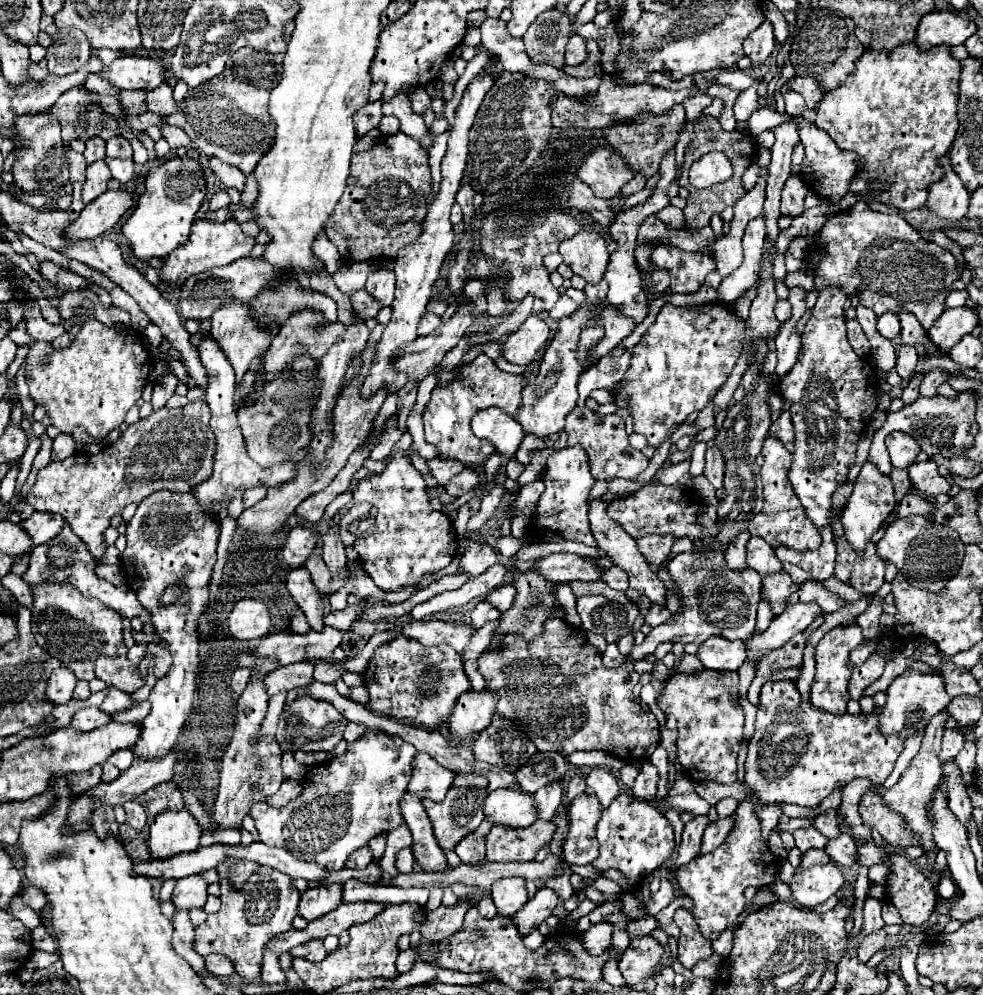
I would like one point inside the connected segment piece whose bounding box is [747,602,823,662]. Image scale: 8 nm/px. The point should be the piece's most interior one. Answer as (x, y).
(797, 617)

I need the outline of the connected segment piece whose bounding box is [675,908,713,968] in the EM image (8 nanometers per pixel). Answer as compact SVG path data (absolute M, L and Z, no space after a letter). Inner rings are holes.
M679 908L675 912L675 924L681 928L677 958L685 968L693 968L699 960L705 960L713 954L711 942L707 938L703 938L703 934L699 932L699 926L689 910Z

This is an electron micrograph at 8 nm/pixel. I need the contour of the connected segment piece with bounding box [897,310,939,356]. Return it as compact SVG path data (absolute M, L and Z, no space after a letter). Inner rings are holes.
M899 310L897 316L901 320L901 340L903 340L903 344L923 344L933 356L939 356L939 352L935 350L935 344L931 344L925 338L927 332L923 330L923 326L915 318L915 314L911 314L907 310Z

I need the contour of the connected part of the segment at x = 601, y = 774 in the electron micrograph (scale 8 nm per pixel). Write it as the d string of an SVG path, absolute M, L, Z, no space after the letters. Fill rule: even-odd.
M591 768L587 778L587 794L595 794L601 802L603 808L607 808L611 804L611 800L619 794L619 784L617 784L617 778L605 770L605 768Z

